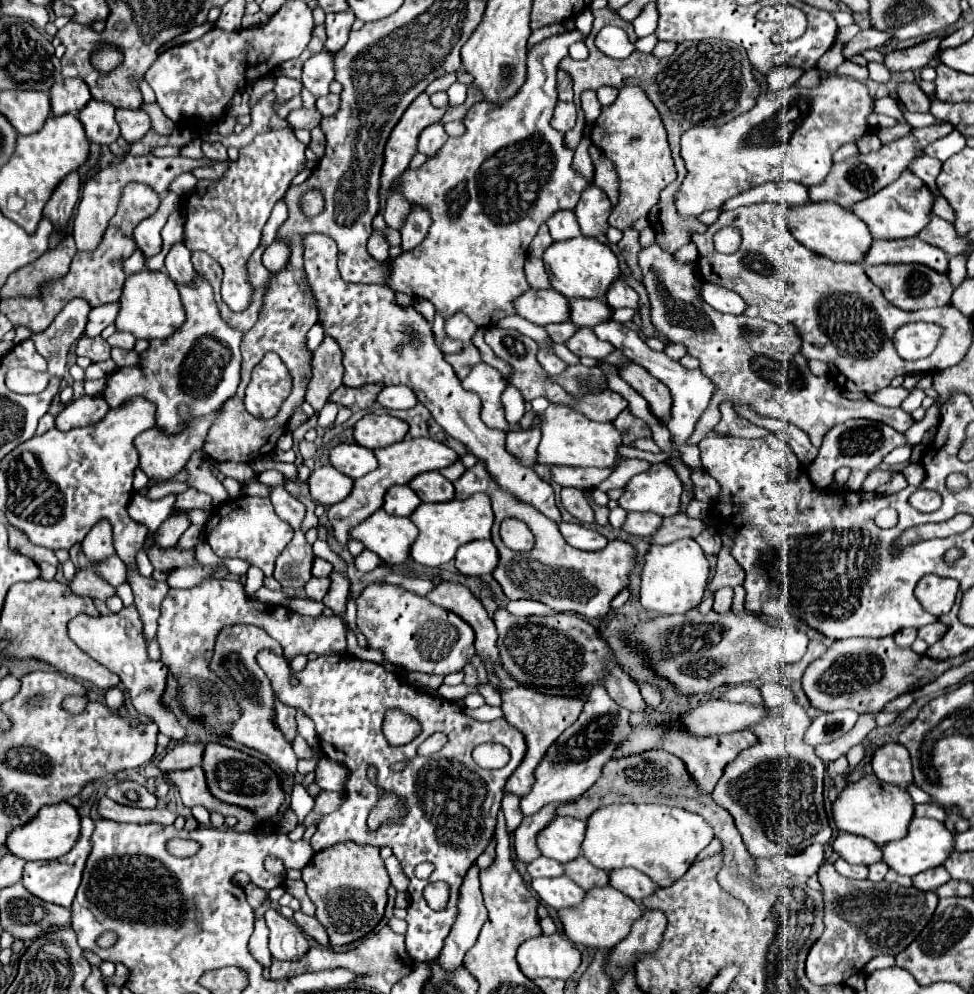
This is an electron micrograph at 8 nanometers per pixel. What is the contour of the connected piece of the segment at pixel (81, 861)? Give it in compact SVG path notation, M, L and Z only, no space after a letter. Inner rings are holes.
M81 817L81 837L79 837L75 849L71 849L71 853L67 853L67 857L59 857L55 861L27 861L21 883L43 901L57 903L57 905L63 905L63 907L71 907L73 899L75 899L75 893L79 889L79 883L81 883L85 861L91 855L93 829L95 829L93 819L91 817Z

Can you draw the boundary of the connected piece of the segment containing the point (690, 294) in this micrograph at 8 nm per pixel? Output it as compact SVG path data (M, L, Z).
M657 243L641 249L637 253L637 261L643 271L643 285L649 293L653 329L669 343L685 345L687 355L699 359L703 375L713 377L709 381L715 385L715 395L697 422L688 441L690 445L698 444L713 433L721 419L721 414L716 414L716 408L727 400L737 401L739 405L751 405L759 417L775 417L797 425L809 435L815 447L821 447L823 437L831 427L845 423L847 419L863 417L881 421L899 433L905 433L915 423L913 417L901 407L883 407L869 397L857 401L841 397L829 377L817 377L809 371L807 359L799 355L801 341L795 329L779 327L759 317L715 311L695 291L695 283L699 281L697 261L679 263Z

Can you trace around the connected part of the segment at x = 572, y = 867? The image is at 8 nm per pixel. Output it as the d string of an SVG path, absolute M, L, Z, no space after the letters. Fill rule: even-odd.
M583 855L577 857L575 861L567 863L565 869L567 869L567 877L571 877L577 885L581 885L587 891L595 889L595 887L609 885L609 873L593 867Z

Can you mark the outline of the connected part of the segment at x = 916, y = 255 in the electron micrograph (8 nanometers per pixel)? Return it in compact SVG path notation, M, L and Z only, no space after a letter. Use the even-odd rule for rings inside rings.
M919 237L907 239L907 241L879 241L875 239L865 265L879 265L879 263L923 263L937 273L949 271L949 259L939 249L933 247Z

